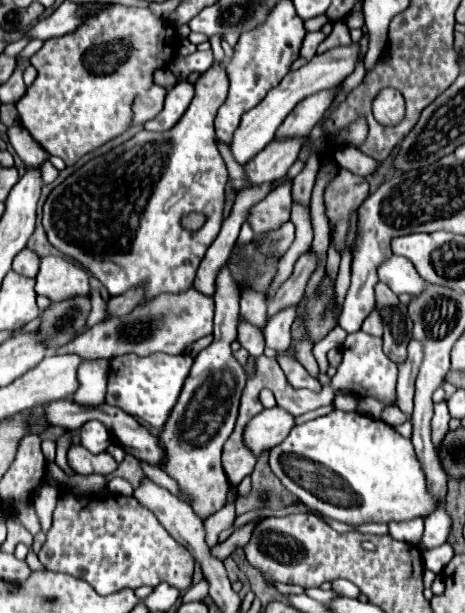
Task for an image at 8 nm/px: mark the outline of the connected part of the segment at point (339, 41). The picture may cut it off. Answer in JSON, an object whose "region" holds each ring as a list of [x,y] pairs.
{"region":[[[344,20],[334,22],[334,24],[332,24],[332,32],[330,32],[330,36],[318,46],[318,54],[326,52],[328,48],[336,48],[336,46],[350,44],[350,42],[352,42],[352,40],[350,40],[350,34],[348,34],[348,26],[346,26],[346,22],[344,22]]]}

